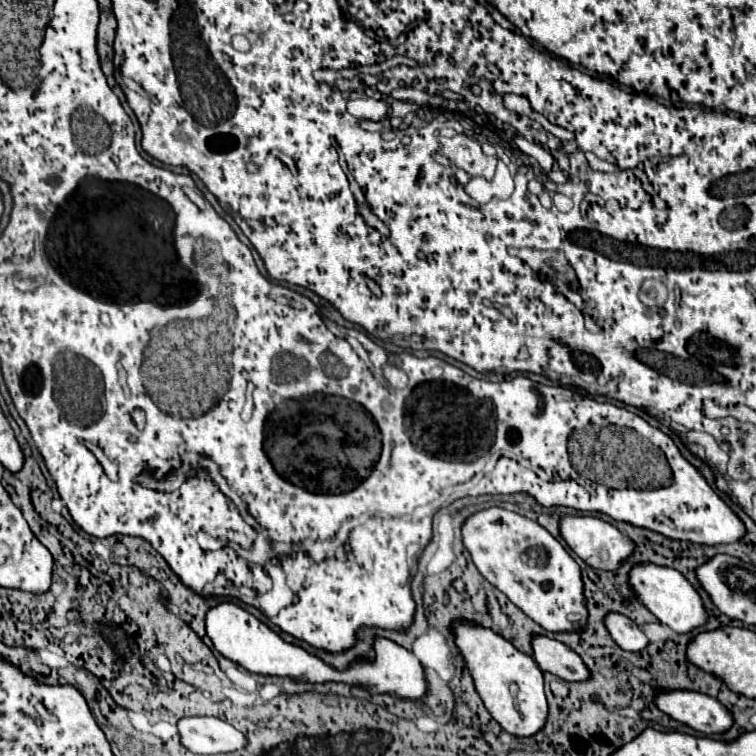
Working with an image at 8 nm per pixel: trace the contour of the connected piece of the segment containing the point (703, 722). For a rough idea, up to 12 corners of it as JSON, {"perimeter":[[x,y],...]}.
{"perimeter":[[695,691],[657,693],[657,707],[705,735],[727,733],[733,715]]}

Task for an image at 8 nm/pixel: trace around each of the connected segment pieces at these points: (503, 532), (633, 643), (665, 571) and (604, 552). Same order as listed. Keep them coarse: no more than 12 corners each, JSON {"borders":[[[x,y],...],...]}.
{"borders":[[[465,521],[479,573],[545,631],[585,627],[581,569],[537,521]],[[609,613],[605,625],[623,651],[649,645],[645,633],[625,615]],[[637,565],[631,589],[675,633],[709,621],[695,587],[675,569]],[[591,515],[563,517],[561,535],[593,569],[617,571],[635,543]]]}

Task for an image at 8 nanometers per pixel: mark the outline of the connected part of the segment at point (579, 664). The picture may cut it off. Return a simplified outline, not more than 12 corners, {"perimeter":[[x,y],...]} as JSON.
{"perimeter":[[535,637],[541,671],[563,681],[587,681],[583,659],[555,639]]}

